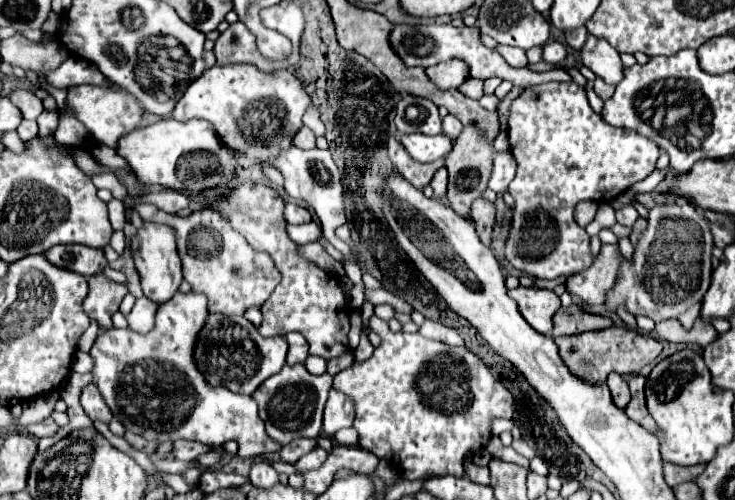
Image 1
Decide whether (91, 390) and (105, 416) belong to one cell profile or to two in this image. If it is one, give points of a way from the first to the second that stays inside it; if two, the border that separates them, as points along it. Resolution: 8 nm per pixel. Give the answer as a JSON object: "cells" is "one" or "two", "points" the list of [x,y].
{"cells":"one","points":[[91,406]]}

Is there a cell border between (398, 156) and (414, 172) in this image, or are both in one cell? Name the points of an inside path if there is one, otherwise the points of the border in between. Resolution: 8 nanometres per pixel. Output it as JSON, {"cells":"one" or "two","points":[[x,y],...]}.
{"cells":"one","points":[[403,168]]}

